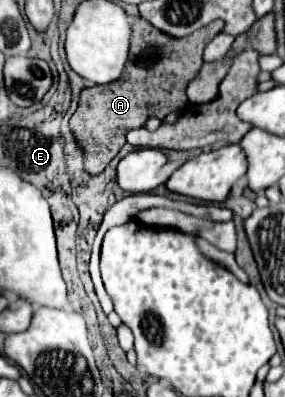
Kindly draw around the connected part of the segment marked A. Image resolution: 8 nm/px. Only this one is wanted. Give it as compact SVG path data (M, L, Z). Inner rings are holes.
M137 18L133 24L133 40L129 62L119 80L109 86L93 86L81 92L81 102L77 112L71 116L71 130L79 138L85 150L85 170L89 174L99 174L105 166L119 154L125 144L125 134L133 128L145 126L149 116L159 116L161 120L187 106L187 84L197 76L203 66L203 48L223 32L223 20L215 20L209 26L193 32L185 38L171 38L169 34L153 28L147 20Z

